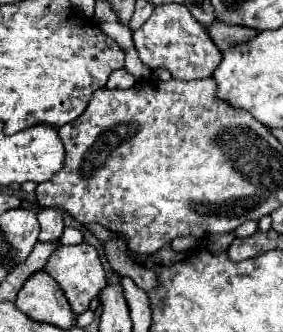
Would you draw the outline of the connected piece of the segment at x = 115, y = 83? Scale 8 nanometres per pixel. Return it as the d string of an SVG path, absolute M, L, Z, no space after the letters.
M114 70L110 74L110 80L106 84L106 88L110 90L126 90L126 88L132 88L136 84L136 78L128 72L128 70Z

